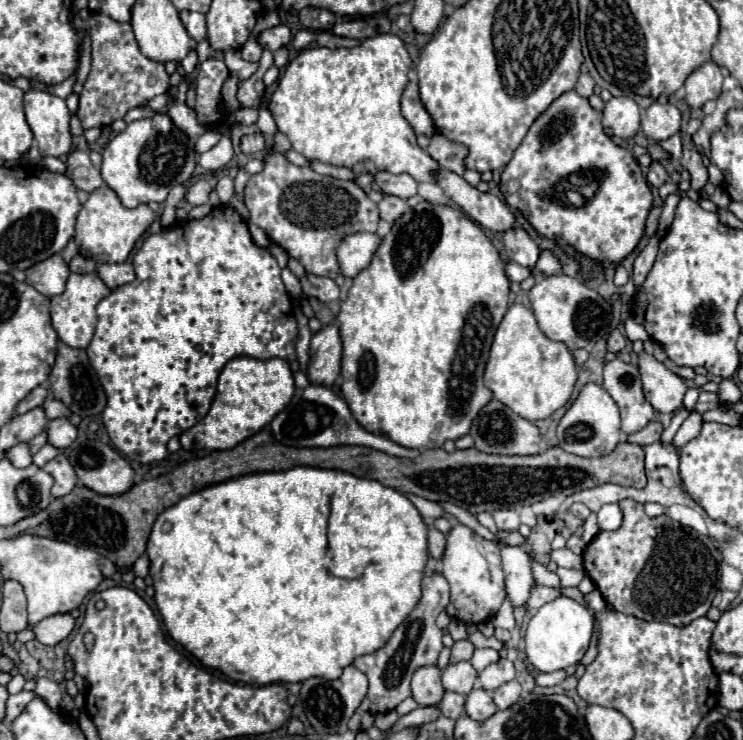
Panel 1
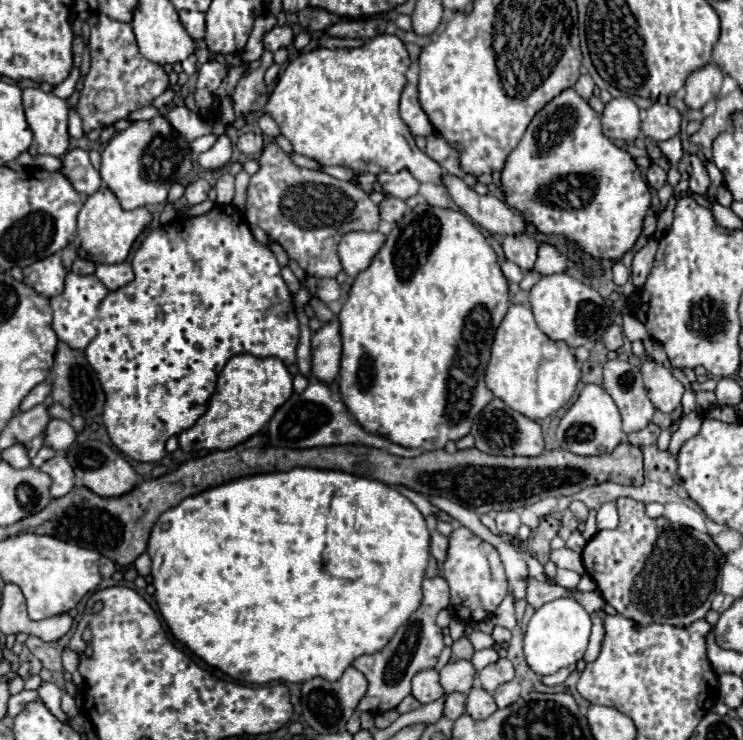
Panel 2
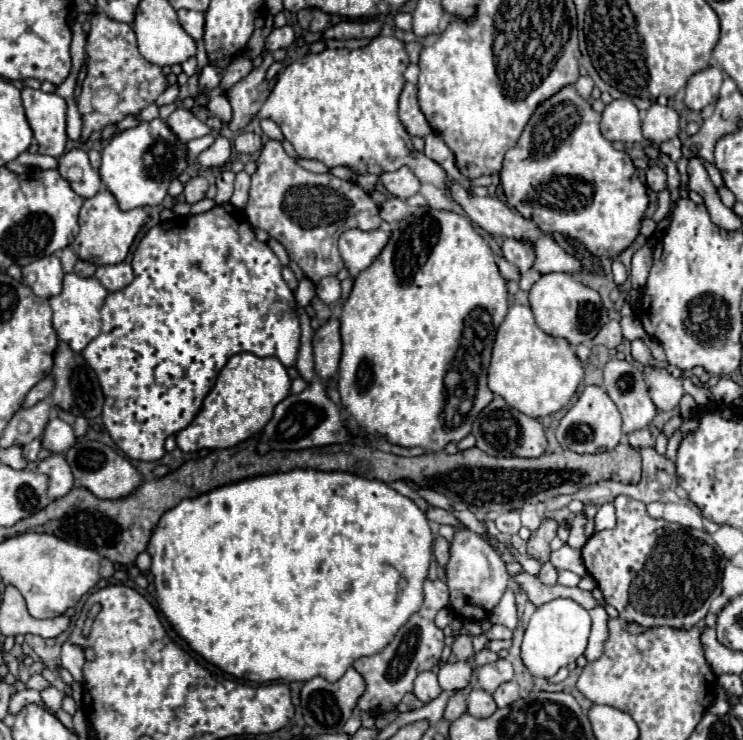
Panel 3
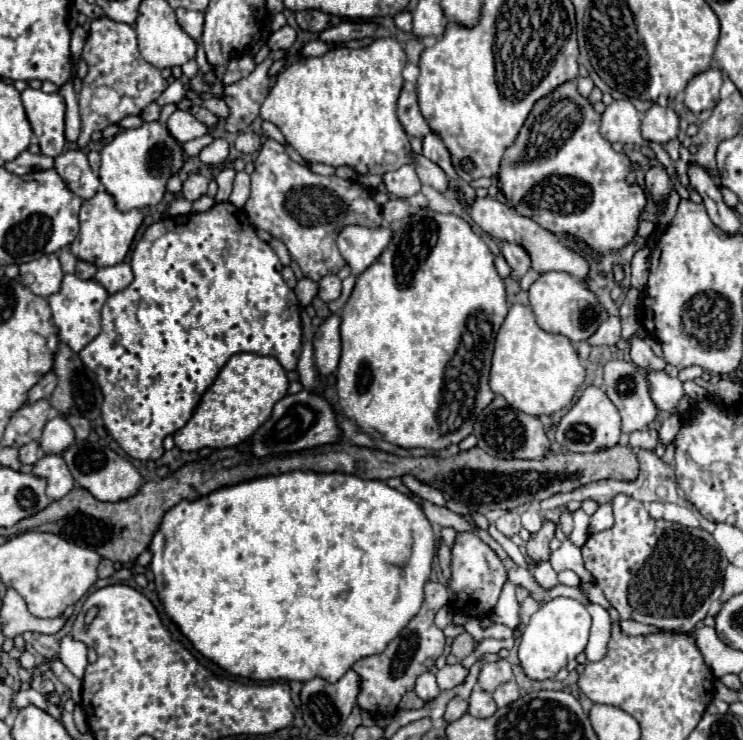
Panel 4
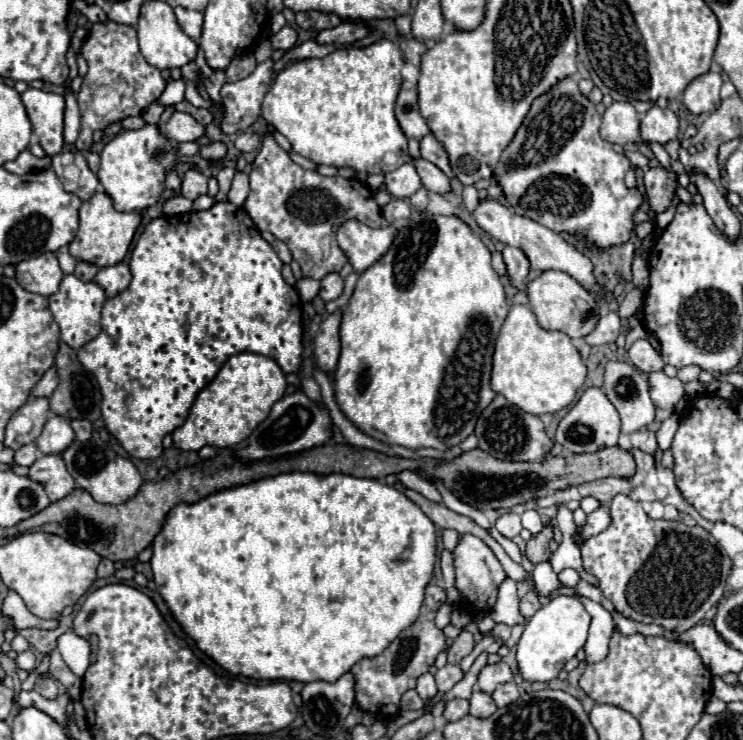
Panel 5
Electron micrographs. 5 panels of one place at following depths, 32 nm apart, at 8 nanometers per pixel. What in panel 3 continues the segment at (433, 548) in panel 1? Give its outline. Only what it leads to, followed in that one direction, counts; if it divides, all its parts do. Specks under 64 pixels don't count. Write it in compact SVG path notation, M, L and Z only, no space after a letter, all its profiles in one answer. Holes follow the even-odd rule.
M438 536L436 542L434 542L434 556L436 556L438 564L440 564L442 568L446 568L448 560L450 560L450 546L448 546L448 542L446 542L442 536Z

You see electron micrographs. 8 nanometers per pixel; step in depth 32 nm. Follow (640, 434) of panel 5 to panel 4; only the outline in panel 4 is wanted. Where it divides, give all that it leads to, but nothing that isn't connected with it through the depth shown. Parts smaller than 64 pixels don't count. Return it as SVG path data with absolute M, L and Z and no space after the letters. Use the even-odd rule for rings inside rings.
M644 428L638 432L630 434L630 446L632 448L644 448L644 450L654 450L658 444L658 432L652 428Z

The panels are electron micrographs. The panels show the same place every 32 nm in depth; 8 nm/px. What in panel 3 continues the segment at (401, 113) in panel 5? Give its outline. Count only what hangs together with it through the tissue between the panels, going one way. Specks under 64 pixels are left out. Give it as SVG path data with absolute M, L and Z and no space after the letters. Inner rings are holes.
M406 82L402 94L400 94L400 104L398 104L398 116L404 124L404 128L408 130L410 136L428 136L428 132L432 132L430 124L426 122L424 114L420 112L418 106L418 98L416 98L416 86Z

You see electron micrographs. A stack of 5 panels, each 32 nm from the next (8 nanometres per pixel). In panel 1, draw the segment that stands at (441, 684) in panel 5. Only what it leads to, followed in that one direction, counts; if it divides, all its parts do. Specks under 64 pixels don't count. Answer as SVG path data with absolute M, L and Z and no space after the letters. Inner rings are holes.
M456 662L448 664L442 670L442 684L448 692L458 692L458 694L468 694L474 686L476 680L476 670L472 668L470 662Z

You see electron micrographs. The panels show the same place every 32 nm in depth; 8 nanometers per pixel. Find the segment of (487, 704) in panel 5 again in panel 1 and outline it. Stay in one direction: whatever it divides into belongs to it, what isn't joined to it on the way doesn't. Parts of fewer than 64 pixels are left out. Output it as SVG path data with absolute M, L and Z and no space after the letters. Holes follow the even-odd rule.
M472 688L472 692L466 696L466 714L472 720L488 720L496 712L496 704L492 700L492 694L484 688Z

